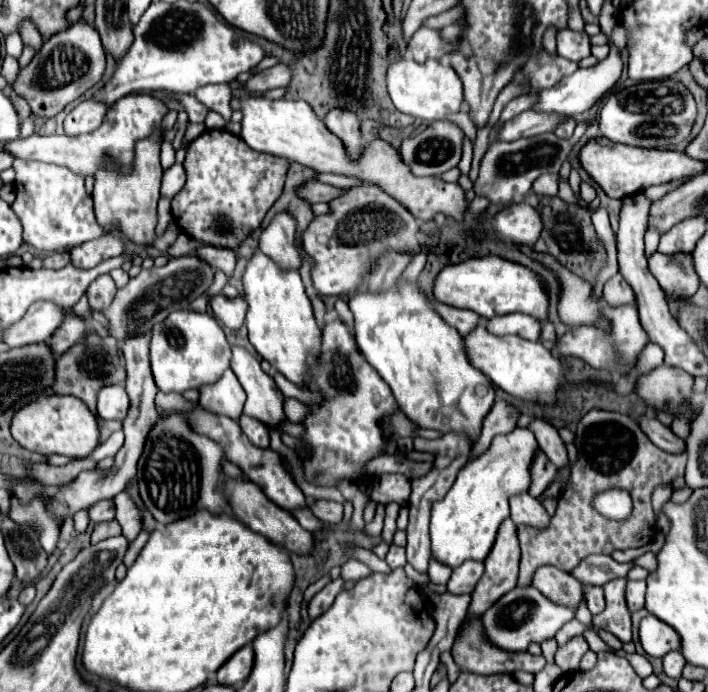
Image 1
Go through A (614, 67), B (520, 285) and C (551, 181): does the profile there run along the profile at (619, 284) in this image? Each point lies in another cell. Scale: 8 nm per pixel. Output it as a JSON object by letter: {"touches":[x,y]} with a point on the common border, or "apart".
{"A":"apart","B":"apart","C":"apart"}

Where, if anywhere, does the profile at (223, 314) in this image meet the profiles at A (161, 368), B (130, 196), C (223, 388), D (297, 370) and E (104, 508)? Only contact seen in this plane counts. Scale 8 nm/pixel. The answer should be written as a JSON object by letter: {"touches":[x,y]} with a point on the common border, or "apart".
{"A":{"touches":[218,321]},"B":"apart","C":"apart","D":{"touches":[246,309]},"E":"apart"}

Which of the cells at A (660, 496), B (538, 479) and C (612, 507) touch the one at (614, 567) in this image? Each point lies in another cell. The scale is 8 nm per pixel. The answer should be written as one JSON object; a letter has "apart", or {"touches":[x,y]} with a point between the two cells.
{"A":"apart","B":"apart","C":"apart"}

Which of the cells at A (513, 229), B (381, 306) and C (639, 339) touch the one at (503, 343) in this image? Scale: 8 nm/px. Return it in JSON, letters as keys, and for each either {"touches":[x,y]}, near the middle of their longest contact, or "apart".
{"A":"apart","B":{"touches":[473,364]},"C":{"touches":[555,355]}}

